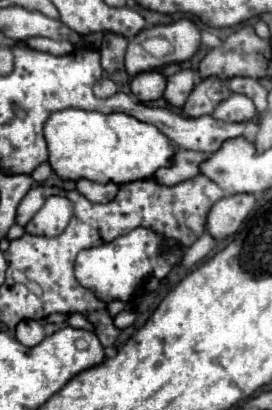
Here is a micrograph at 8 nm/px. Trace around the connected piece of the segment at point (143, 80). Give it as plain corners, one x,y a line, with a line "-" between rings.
140,72
130,82
130,90
140,102
152,102
162,98
164,86
166,82
160,72

